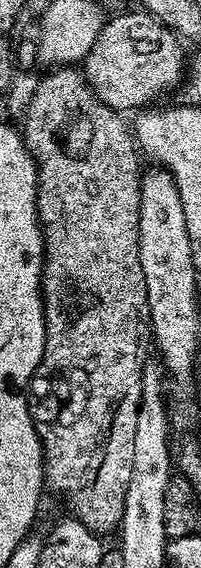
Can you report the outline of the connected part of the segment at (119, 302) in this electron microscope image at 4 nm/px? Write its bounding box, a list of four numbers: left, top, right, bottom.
[21,66,152,534]

